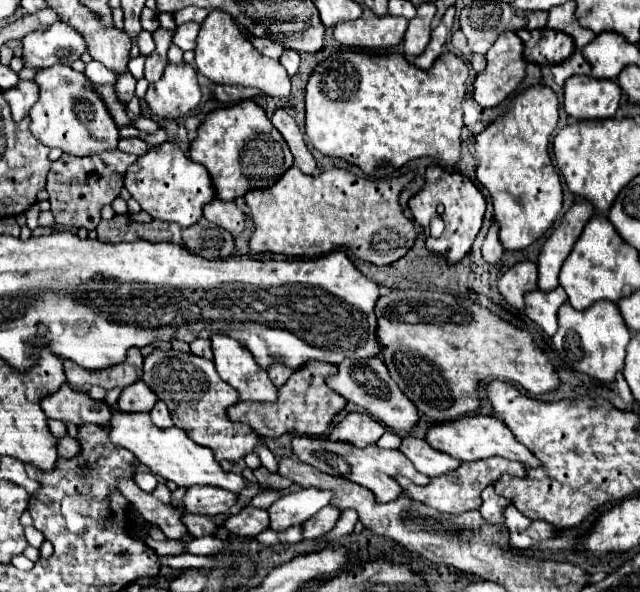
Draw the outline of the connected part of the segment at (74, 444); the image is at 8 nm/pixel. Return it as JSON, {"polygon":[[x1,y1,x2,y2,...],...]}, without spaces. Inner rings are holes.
{"polygon":[[70,435,58,437,56,439,56,449,58,449,60,457,74,457,74,453,78,451,78,441,72,439]]}

